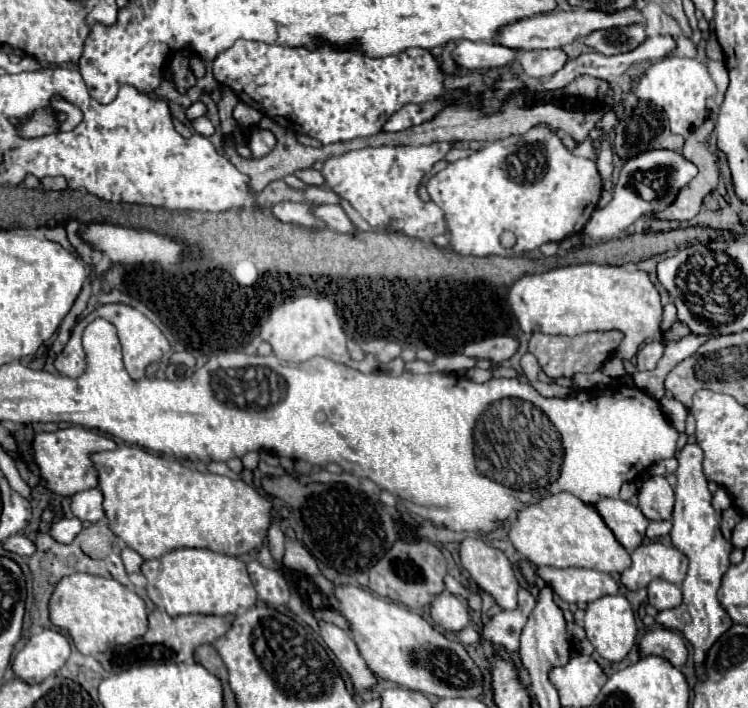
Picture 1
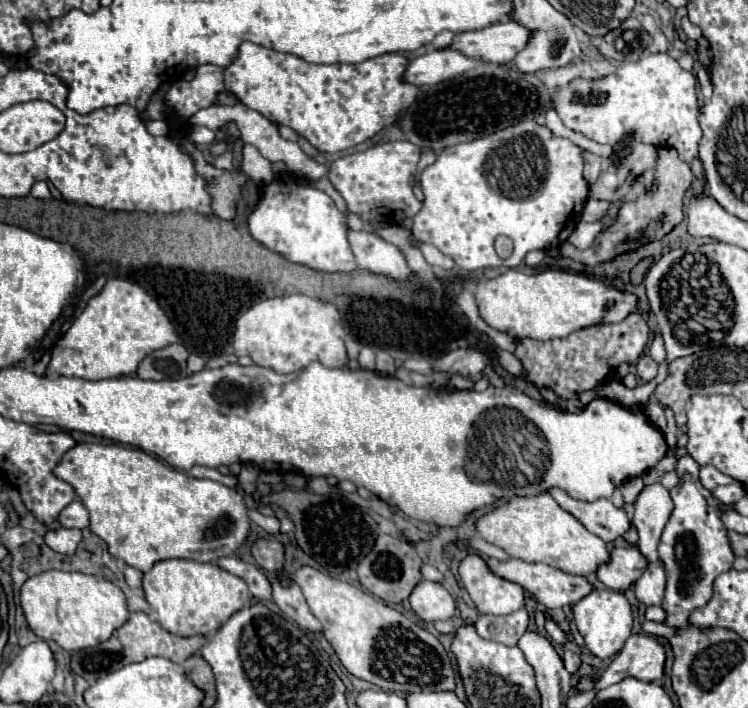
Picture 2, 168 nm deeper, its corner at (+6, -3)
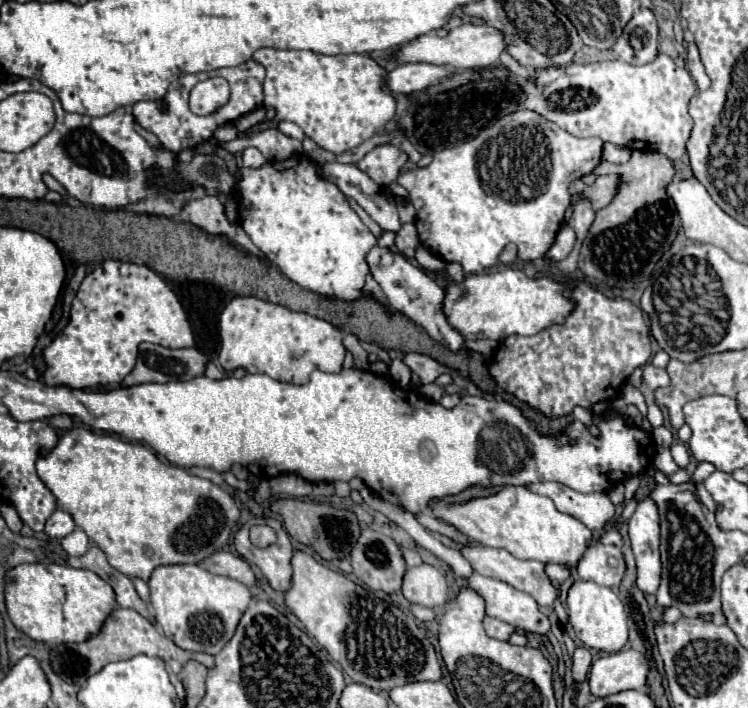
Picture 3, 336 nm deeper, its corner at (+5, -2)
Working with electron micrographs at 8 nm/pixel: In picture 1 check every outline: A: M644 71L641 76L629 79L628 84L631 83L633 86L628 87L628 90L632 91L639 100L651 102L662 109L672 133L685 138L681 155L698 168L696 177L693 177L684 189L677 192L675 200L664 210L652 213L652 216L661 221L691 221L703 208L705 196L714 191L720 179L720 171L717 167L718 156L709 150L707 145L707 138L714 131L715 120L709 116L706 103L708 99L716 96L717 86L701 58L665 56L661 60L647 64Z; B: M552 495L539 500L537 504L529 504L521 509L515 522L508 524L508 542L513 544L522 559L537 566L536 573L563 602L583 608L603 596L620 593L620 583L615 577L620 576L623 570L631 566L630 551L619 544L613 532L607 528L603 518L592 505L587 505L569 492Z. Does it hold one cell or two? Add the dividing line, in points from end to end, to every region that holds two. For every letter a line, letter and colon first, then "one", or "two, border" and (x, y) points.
A: two, border (710, 117), (697, 128), (685, 138)
B: two, border (537, 567), (539, 565), (585, 567), (605, 571), (615, 576)

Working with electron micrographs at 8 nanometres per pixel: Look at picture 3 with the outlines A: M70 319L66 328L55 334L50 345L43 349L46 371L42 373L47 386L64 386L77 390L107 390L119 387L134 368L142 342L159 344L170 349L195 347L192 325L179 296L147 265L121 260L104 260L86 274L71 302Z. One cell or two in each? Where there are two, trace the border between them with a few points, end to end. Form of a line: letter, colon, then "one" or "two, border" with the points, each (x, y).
A: one

